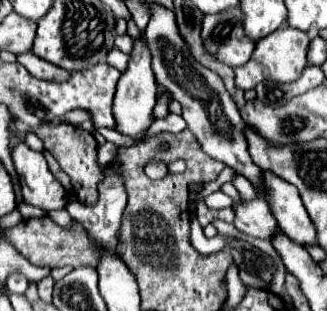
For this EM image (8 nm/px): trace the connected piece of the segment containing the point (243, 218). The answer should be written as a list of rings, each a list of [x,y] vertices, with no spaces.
[[[263,197],[239,203],[235,207],[235,221],[233,223],[241,233],[245,233],[249,237],[257,237],[257,239],[271,241],[271,237],[275,237],[275,233],[281,233],[277,221],[271,215],[267,201]]]

